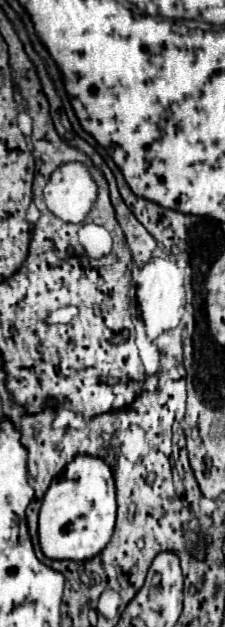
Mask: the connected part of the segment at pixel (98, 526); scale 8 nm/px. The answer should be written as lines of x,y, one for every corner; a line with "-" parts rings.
76,456
58,474
40,508
40,548
50,560
88,560
100,554
112,538
116,522
116,488
114,476
102,458

